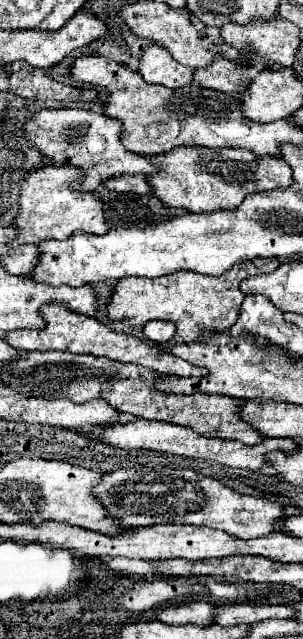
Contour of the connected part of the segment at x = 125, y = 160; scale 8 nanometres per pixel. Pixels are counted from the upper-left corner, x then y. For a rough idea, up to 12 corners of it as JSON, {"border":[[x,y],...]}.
{"border":[[41,110],[27,138],[55,164],[85,170],[77,190],[153,174],[121,144],[121,120]]}

